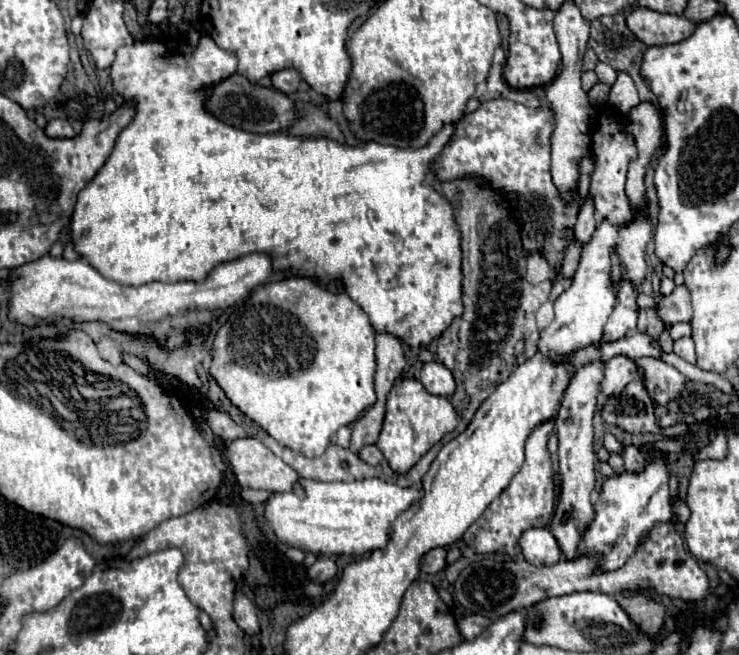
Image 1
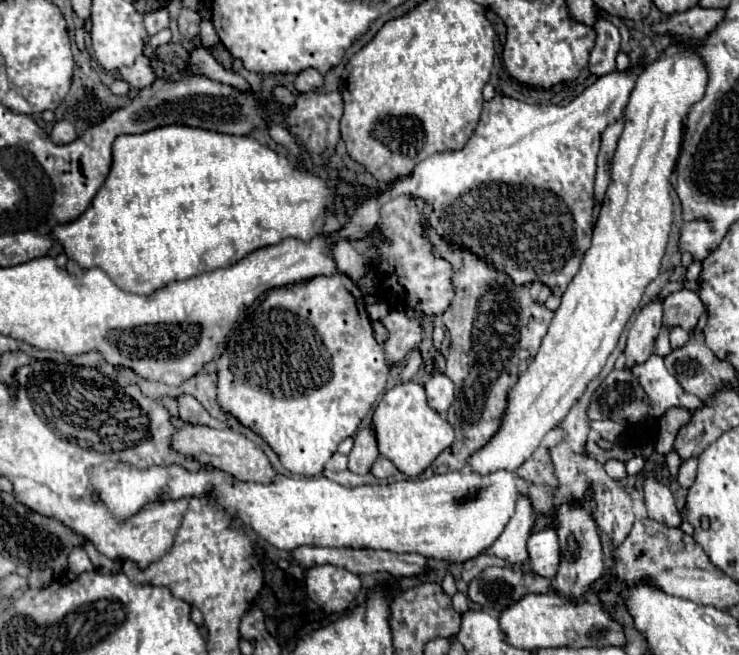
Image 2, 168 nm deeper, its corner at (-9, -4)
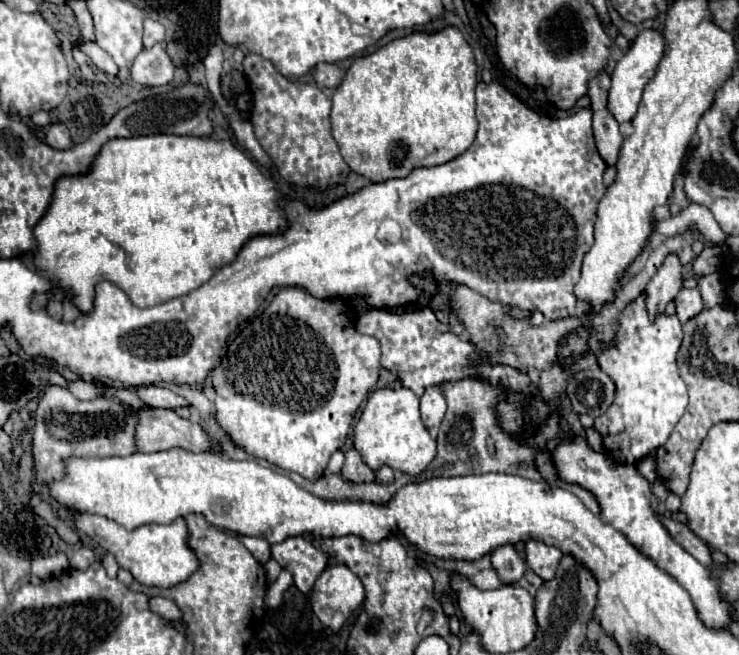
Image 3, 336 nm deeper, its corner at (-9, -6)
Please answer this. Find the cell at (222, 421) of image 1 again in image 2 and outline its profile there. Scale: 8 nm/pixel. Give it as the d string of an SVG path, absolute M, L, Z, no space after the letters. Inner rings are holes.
M180 394L176 396L176 402L178 402L178 410L180 410L180 420L182 422L192 422L192 424L206 424L206 426L212 426L212 428L224 428L226 424L212 418L204 406L190 394Z

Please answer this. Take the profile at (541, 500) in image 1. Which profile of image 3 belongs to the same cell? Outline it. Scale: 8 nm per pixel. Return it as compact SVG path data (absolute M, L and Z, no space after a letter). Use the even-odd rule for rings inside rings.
M504 544L492 552L492 566L496 568L500 580L504 582L516 582L526 572L526 562L518 556L516 548L512 544Z

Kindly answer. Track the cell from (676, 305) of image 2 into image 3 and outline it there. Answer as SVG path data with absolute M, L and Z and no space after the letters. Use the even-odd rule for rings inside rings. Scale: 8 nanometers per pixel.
M682 288L680 294L676 296L674 304L676 304L676 314L678 314L678 318L680 318L682 324L688 322L690 318L694 318L696 314L700 314L702 308L704 308L700 292L696 288L692 288L692 290Z

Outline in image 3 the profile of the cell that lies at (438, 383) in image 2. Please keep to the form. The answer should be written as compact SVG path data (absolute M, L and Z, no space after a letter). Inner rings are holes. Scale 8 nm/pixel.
M440 386L426 388L424 396L420 398L420 414L428 428L440 426L440 422L446 414L446 398L444 398Z

